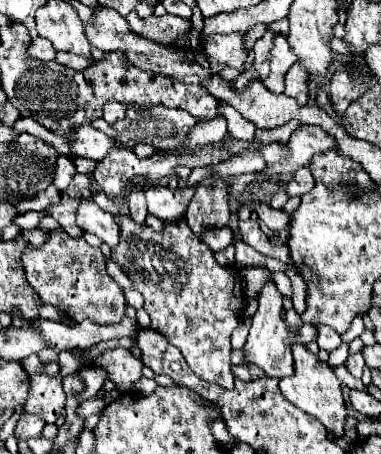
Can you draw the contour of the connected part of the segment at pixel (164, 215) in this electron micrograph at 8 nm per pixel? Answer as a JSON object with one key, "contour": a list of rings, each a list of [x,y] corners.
{"contour":[[[163,185],[145,189],[149,213],[157,215],[161,221],[179,221],[179,217],[185,219],[187,207],[195,197],[195,189],[197,185],[181,187],[177,191],[171,191],[169,187],[163,187]]]}

